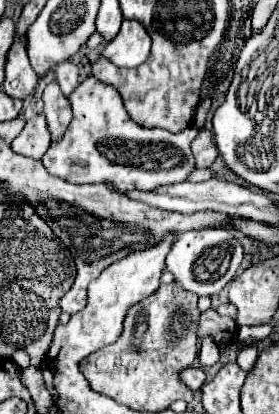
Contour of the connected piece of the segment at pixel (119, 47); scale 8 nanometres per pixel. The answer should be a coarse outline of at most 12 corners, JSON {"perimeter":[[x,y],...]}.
{"perimeter":[[124,20],[102,56],[136,68],[150,54],[150,36],[138,20]]}

